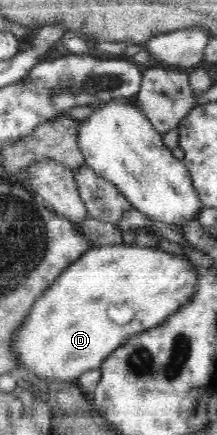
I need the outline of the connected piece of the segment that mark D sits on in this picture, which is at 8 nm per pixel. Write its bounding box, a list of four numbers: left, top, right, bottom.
[18,244,197,382]

